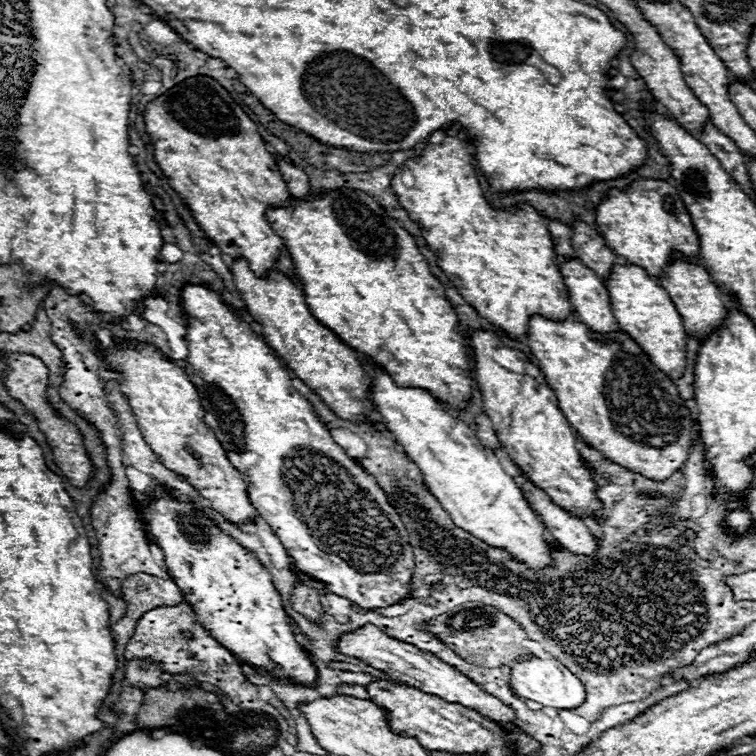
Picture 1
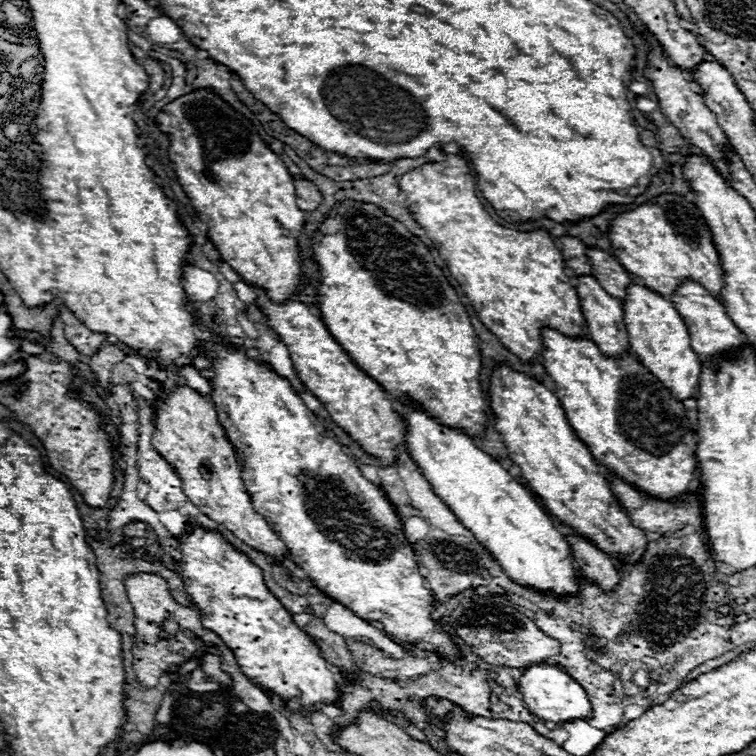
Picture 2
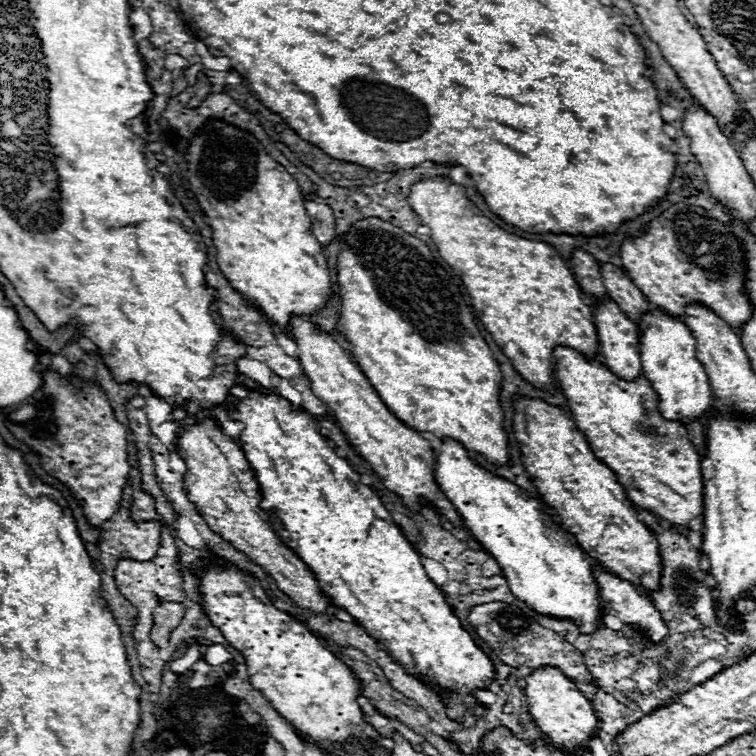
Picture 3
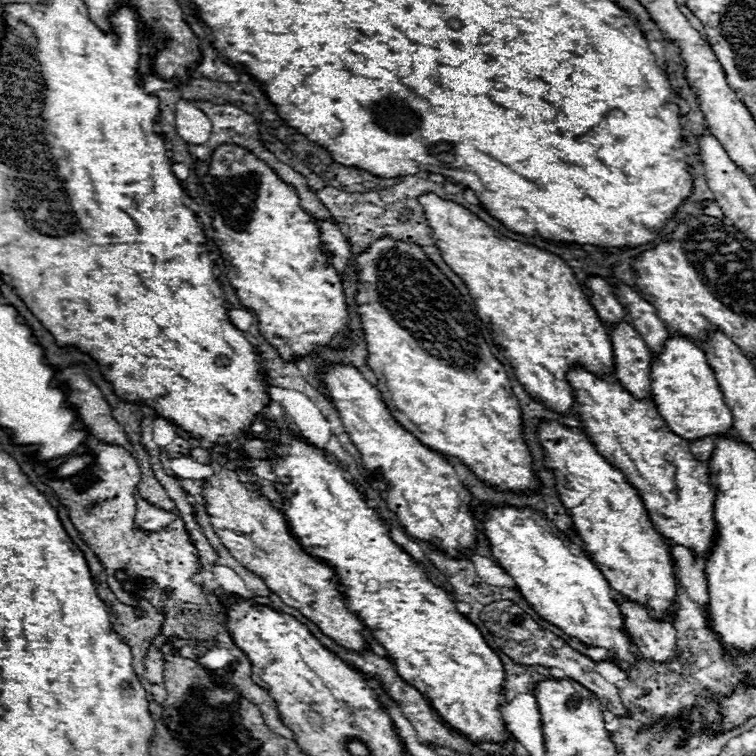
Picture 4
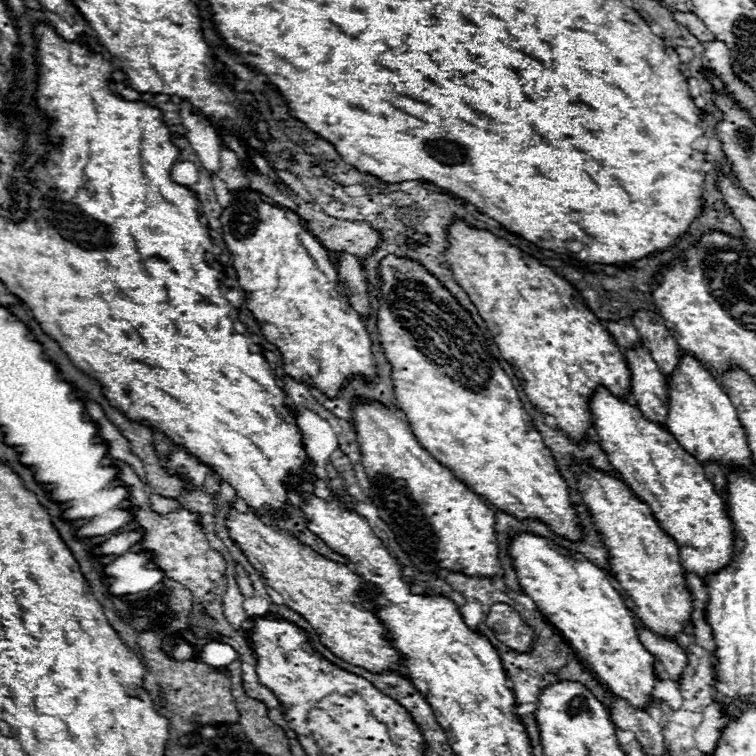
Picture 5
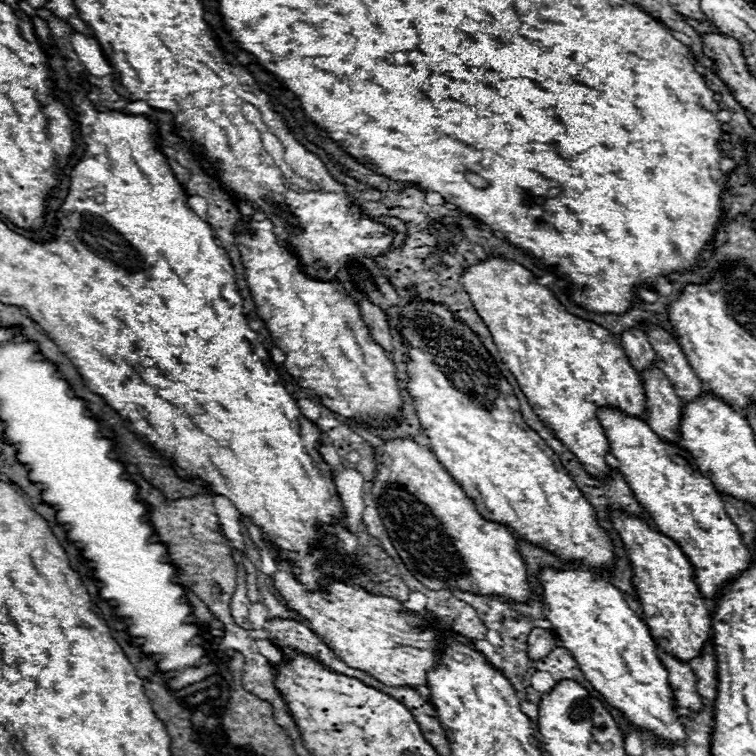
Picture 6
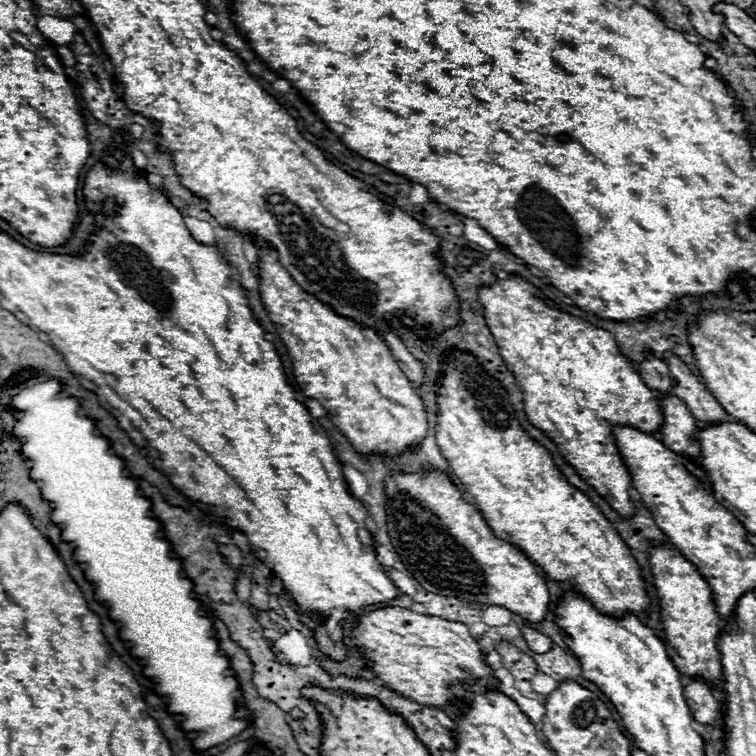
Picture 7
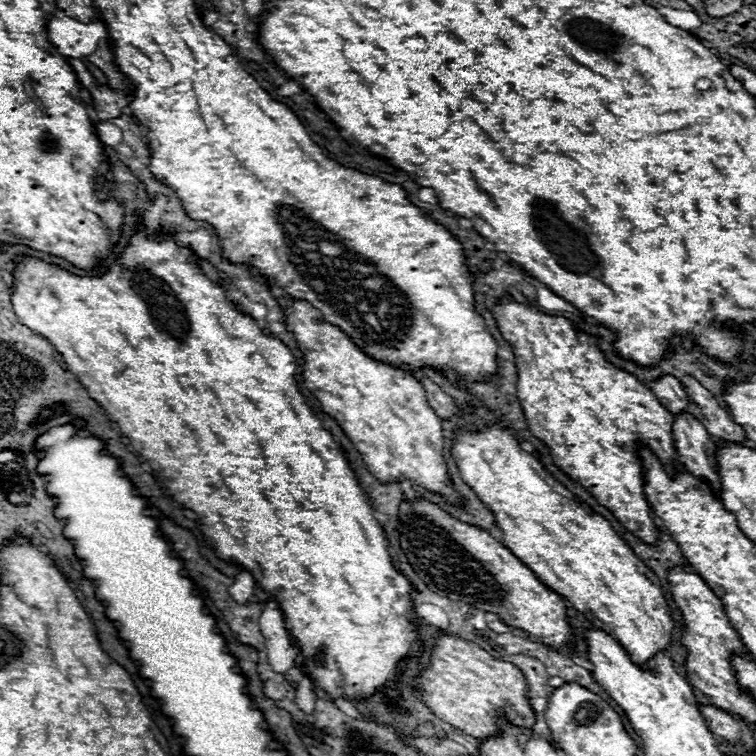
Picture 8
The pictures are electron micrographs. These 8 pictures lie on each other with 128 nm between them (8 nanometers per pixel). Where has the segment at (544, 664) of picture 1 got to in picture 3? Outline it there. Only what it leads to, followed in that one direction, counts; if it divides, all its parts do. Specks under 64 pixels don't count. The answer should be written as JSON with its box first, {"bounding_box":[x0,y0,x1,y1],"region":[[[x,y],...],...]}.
{"bounding_box":[524,668,598,754],"region":[[[538,668],[524,680],[524,696],[530,706],[530,714],[538,722],[540,730],[554,740],[556,746],[562,746],[568,752],[584,754],[588,748],[588,740],[596,734],[598,718],[590,700],[578,690],[578,686],[566,678],[558,668]]]}

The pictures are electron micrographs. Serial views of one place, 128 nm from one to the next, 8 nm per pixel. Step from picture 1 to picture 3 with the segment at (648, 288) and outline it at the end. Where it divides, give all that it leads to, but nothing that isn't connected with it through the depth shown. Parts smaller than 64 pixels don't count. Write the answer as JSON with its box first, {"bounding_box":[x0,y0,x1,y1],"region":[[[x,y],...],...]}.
{"bounding_box":[638,308,712,424],"region":[[[660,308],[648,310],[638,322],[642,376],[650,380],[660,396],[660,410],[668,420],[680,420],[682,424],[692,418],[700,418],[712,410],[712,390],[704,366],[696,358],[696,342],[688,326],[674,316],[668,316]]]}

